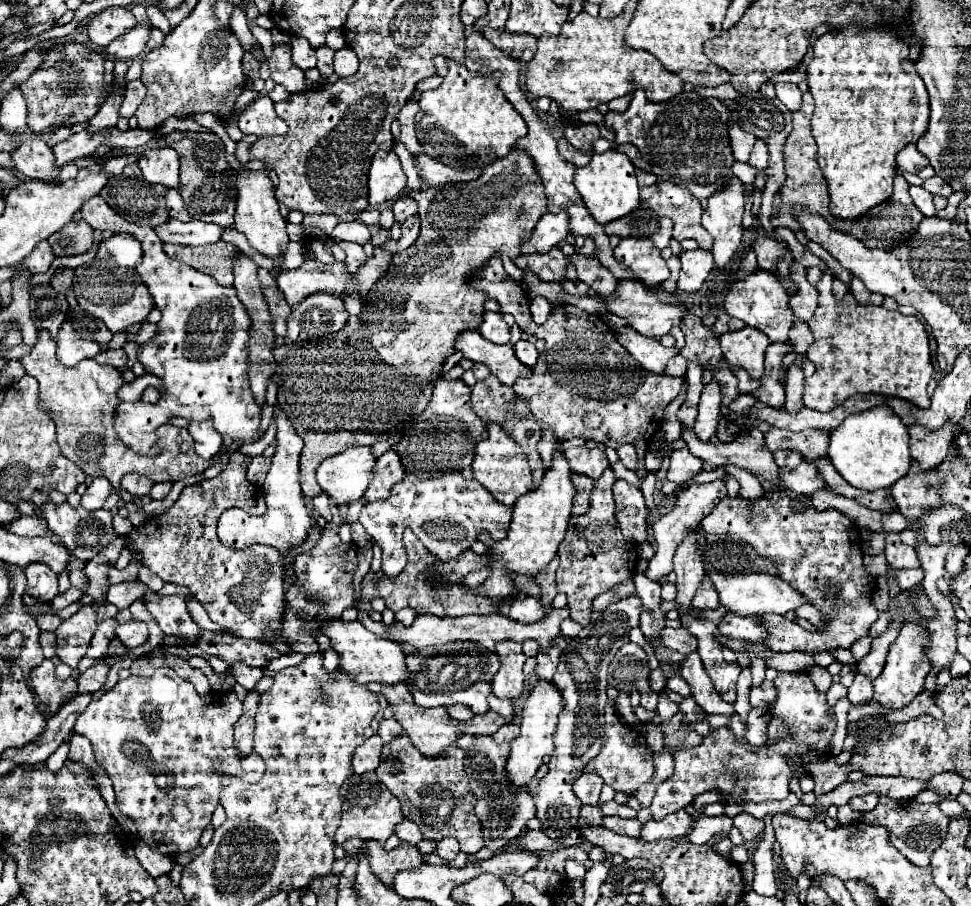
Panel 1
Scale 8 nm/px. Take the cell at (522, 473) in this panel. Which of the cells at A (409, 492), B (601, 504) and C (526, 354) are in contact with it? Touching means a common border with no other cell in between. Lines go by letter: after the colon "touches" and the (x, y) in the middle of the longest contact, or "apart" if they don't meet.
A: touches (491, 494)
B: apart
C: apart

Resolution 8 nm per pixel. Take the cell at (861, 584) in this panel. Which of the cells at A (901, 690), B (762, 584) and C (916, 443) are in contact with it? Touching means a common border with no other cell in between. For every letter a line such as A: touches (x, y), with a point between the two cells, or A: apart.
A: apart
B: touches (794, 588)
C: apart

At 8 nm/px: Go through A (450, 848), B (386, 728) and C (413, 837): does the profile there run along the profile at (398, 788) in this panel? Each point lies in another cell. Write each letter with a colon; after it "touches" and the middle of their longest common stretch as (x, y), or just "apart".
A: touches (452, 837)
B: touches (394, 738)
C: touches (417, 824)

